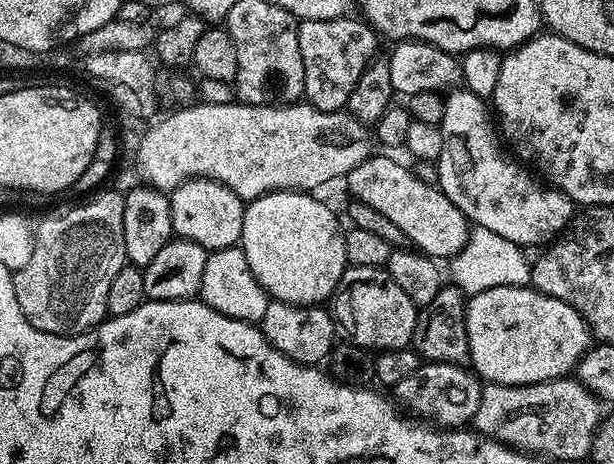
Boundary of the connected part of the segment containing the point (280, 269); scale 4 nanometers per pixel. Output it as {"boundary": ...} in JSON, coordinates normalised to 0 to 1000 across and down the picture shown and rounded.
{"boundary":[[[474,407],[440,412],[433,420],[422,420],[419,429],[406,431],[391,528],[401,543],[407,578],[445,642],[471,653],[524,657],[533,651],[529,644],[537,634],[550,627],[550,608],[565,580],[564,509],[542,450],[505,420],[510,418],[492,407]]]}

